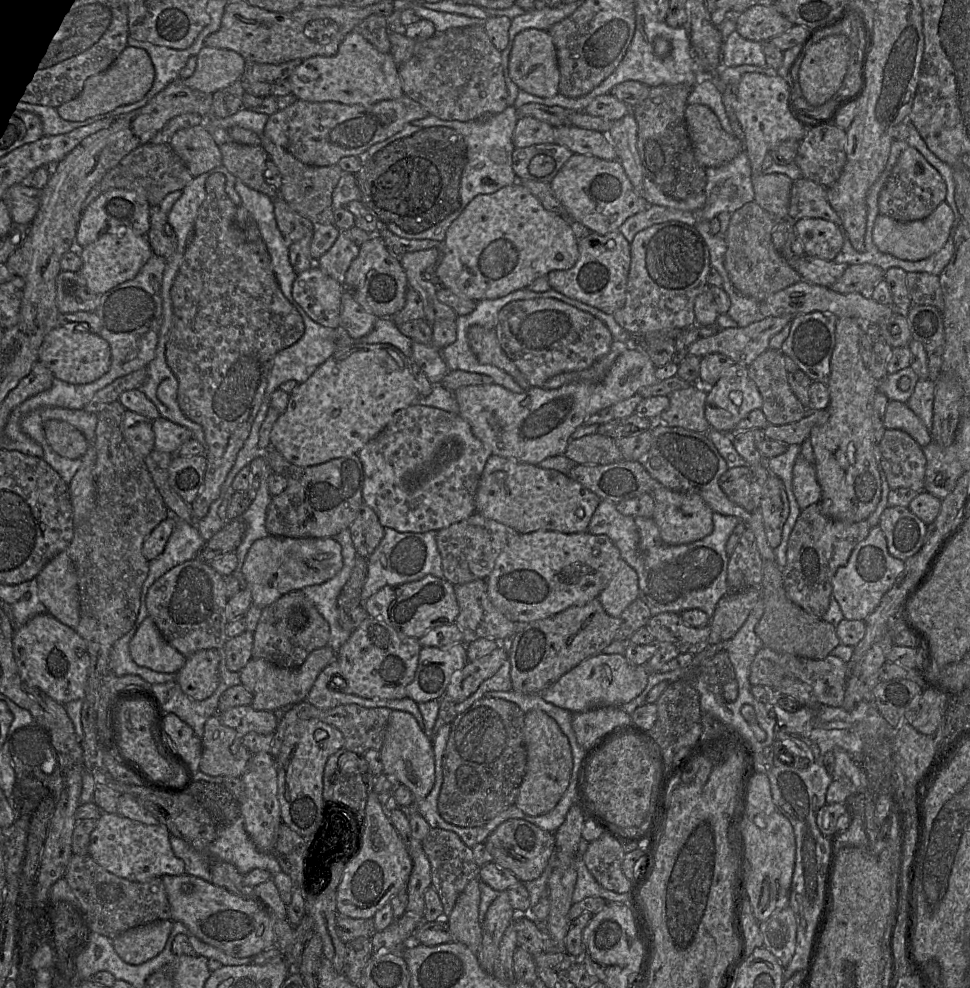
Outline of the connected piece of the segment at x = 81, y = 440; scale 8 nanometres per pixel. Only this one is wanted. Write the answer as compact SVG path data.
M47 421L44 424L44 433L53 450L67 459L81 458L89 447L89 441L85 436L64 421Z

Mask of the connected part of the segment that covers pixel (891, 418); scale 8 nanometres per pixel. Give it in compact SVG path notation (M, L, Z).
M891 400L885 414L887 429L900 429L910 434L921 447L931 441L931 433L921 418L908 406L907 402Z

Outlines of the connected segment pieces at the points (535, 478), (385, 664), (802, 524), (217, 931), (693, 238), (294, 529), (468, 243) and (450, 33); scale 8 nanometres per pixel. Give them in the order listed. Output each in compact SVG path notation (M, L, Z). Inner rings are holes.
M491 454L480 477L475 512L511 527L519 534L538 530L579 533L588 531L601 500L594 492L557 470ZM579 508L585 511L582 518L576 515Z
M367 617L337 651L336 660L339 664L337 675L344 679L343 691L367 699L406 698L407 687L415 677L421 649L419 639L405 635L383 620Z
M818 503L803 509L788 540L786 565L782 568L783 584L787 597L804 611L822 619L828 610L832 596L832 578L834 574L839 567L847 563L853 549L869 535L870 530L871 527L867 520L851 523L826 517L822 514Z
M188 874L181 876L165 875L161 879L171 908L171 920L184 924L201 941L235 958L254 957L258 953L276 946L273 924L276 919L287 919L287 905L281 900L272 879L254 887L256 900L244 900L222 887Z
M668 221L639 231L631 242L626 302L613 314L616 322L633 337L696 327L695 299L710 287L710 268L708 245L694 225Z
M269 448L263 452L273 472L287 479L287 487L279 495L272 497L267 508L266 529L269 535L291 538L330 538L344 529L350 528L363 502L365 473L358 454L329 460L325 463L301 467L287 461L280 452Z
M521 181L504 186L499 190L476 195L463 209L460 215L449 226L444 239L445 254L439 267L436 269L436 276L441 287L448 288L452 292L470 298L476 301L483 299L496 299L510 294L516 290L527 288L535 279L547 276L553 270L567 270L574 266L579 259L578 239L575 237L572 227L571 219L557 214L555 212L546 210L540 201L522 185Z
M471 25L450 28L443 33L417 41L412 57L399 65L404 95L423 105L430 115L443 120L468 121L482 115L493 115L505 110L509 105L509 93L502 67L502 51L489 38L484 26Z

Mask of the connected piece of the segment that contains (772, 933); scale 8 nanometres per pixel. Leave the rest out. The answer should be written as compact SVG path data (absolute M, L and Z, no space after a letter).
M788 906L774 912L767 920L760 922L763 947L769 950L786 967L796 948L797 923L794 912Z

